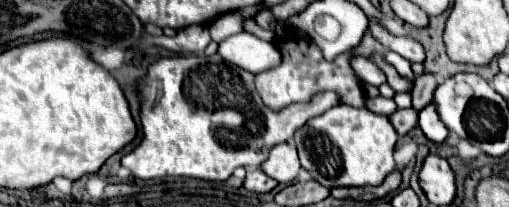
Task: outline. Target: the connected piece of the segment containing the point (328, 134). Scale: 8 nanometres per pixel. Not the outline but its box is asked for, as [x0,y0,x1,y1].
[294,105,396,187]

